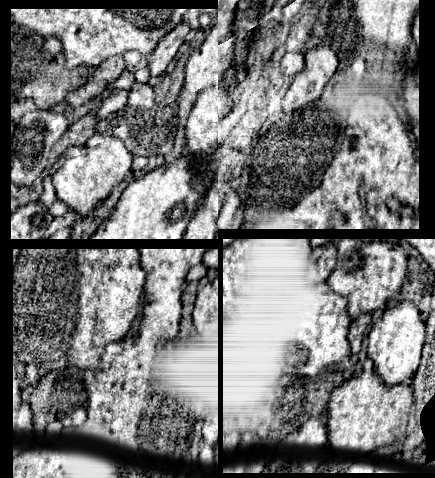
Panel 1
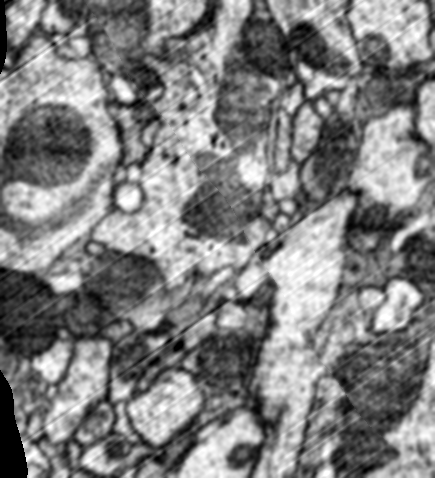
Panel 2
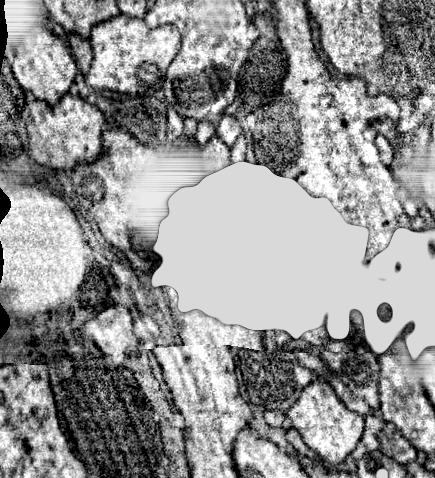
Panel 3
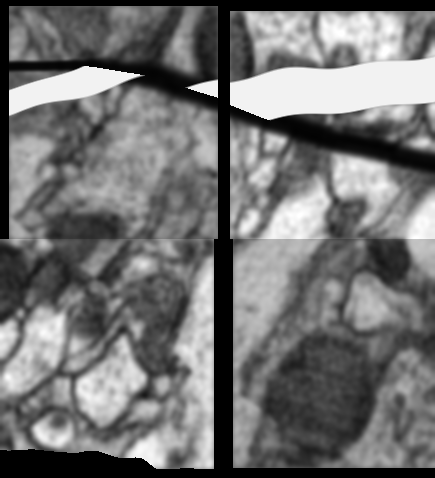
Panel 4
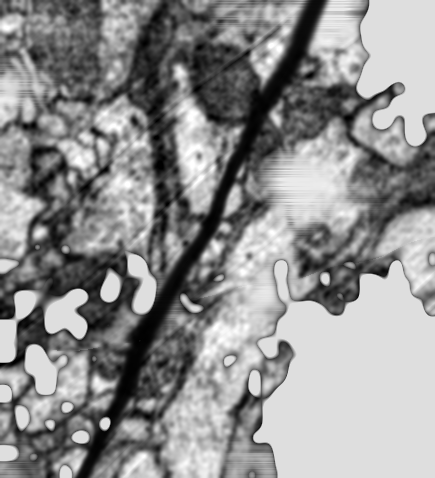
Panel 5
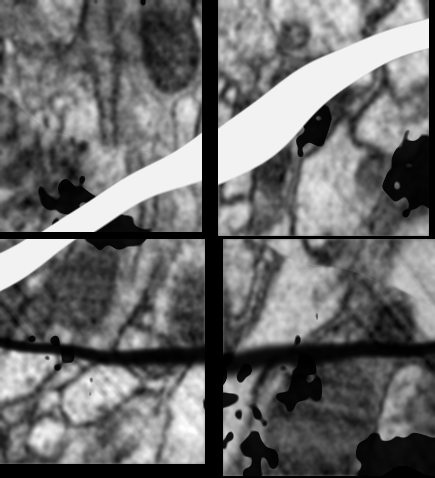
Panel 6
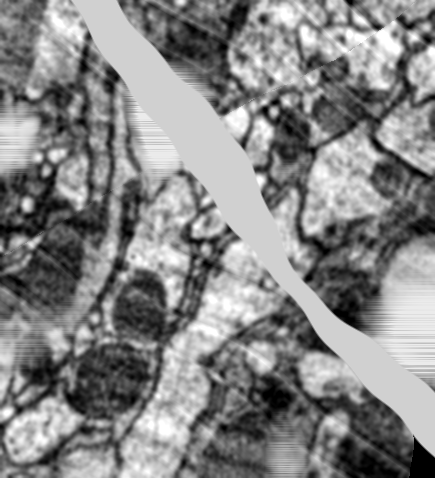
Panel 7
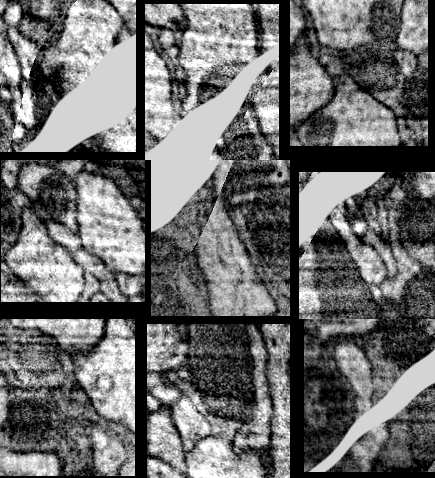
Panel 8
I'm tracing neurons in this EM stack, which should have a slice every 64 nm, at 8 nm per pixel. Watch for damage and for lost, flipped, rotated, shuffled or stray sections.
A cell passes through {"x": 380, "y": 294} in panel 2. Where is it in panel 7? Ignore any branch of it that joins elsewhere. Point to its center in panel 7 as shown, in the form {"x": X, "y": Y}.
{"x": 262, "y": 355}

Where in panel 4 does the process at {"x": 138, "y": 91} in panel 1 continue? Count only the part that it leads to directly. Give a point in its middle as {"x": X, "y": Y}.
{"x": 141, "y": 266}

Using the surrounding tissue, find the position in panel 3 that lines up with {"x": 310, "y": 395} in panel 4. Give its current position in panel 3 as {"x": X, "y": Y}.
{"x": 123, "y": 429}

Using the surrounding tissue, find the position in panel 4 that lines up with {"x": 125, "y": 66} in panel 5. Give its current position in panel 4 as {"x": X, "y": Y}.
{"x": 130, "y": 29}

